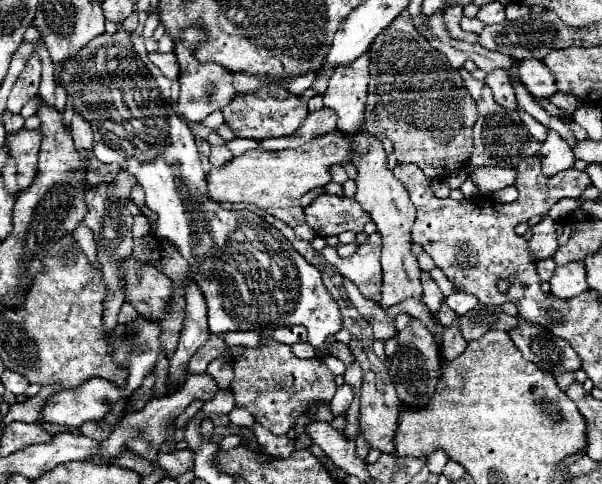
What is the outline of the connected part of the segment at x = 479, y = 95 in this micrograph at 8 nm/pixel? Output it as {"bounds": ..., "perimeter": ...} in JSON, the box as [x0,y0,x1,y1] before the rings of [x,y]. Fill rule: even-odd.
{"bounds":[460,70,540,174],"perimeter":[[[460,70],[462,78],[466,80],[466,88],[470,96],[478,104],[478,120],[474,124],[474,152],[466,164],[466,172],[470,174],[476,170],[476,166],[502,166],[502,168],[514,168],[518,166],[524,158],[536,156],[540,150],[540,144],[530,136],[526,130],[524,122],[520,120],[518,112],[514,110],[504,110],[496,100],[492,98],[492,90],[480,80],[474,80],[466,70]]]}

